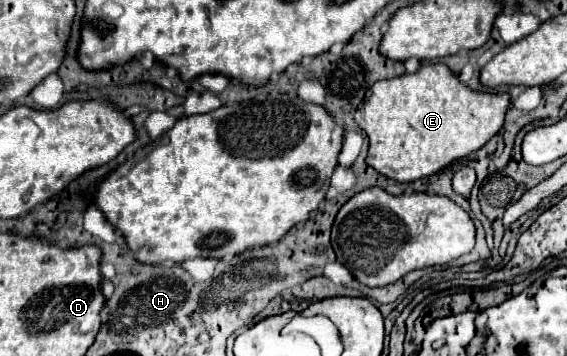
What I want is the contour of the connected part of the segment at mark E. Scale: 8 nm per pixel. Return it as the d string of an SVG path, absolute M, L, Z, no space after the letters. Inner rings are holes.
M429 64L415 74L375 82L355 120L369 136L367 164L397 182L415 182L483 148L505 124L509 108L509 92L471 90L447 64Z

